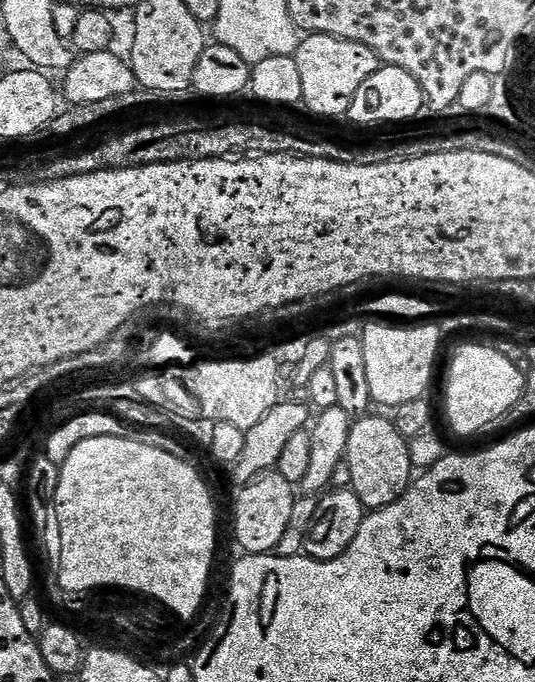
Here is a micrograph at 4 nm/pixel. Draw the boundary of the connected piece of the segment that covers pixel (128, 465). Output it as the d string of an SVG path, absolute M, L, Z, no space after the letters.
M90 438L74 446L74 450L70 450L70 458L66 458L66 462L60 465L54 526L64 532L64 569L60 572L60 580L64 580L68 588L92 588L92 584L128 584L128 588L144 588L144 592L152 592L152 596L168 600L168 604L172 604L172 608L176 608L176 612L183 616L192 616L193 610L205 607L208 575L212 572L212 559L216 556L216 508L212 505L212 492L207 482L186 461L167 452L164 446L130 442L126 438Z

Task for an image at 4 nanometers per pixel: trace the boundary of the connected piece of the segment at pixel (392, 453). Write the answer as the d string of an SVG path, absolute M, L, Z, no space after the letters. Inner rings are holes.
M365 414L353 423L350 442L346 442L344 464L348 468L347 483L365 510L390 506L408 489L414 479L408 441L398 434L395 423L384 416Z

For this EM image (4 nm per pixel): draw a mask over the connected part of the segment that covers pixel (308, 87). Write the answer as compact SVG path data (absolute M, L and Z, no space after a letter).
M330 34L305 35L295 57L302 78L303 107L308 107L316 116L347 117L358 86L382 67L378 54L370 46Z

